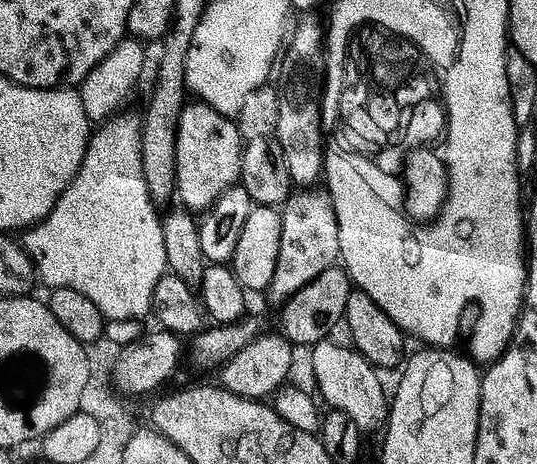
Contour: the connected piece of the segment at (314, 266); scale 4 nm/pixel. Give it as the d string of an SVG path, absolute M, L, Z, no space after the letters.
M308 188L293 193L284 202L280 216L282 248L278 248L278 268L270 287L270 295L277 304L287 302L340 262L340 229L332 200L323 189Z

